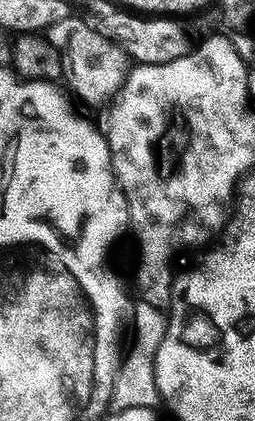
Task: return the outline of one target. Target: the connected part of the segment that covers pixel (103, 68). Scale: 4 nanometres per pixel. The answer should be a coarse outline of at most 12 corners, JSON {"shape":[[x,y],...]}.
{"shape":[[77,17],[46,31],[66,56],[71,94],[111,104],[128,54]]}

